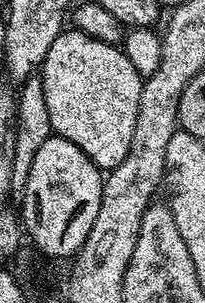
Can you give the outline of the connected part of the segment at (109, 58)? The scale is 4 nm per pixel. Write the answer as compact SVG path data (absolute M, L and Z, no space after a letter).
M66 28L60 36L56 36L56 40L52 40L52 48L48 48L48 56L42 61L40 67L40 77L44 84L44 100L48 104L51 131L57 137L72 140L72 144L76 144L76 148L80 148L80 152L84 152L84 156L88 156L88 160L92 160L92 164L96 164L99 170L103 172L114 170L116 164L120 164L120 160L124 160L124 156L128 156L132 148L132 131L136 129L136 112L140 108L140 92L144 78L136 72L136 68L132 68L132 60L128 60L126 53L118 46L109 46L100 40L92 40L92 36L84 36L76 29Z

